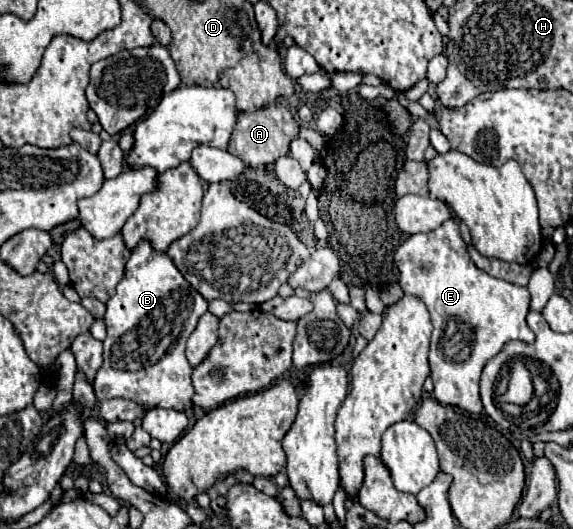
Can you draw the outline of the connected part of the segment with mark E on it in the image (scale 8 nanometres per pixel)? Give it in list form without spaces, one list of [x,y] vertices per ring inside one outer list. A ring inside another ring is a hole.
[[[449,218],[427,234],[409,236],[395,252],[395,264],[405,294],[419,296],[431,312],[433,336],[429,364],[435,382],[433,396],[441,404],[480,415],[483,404],[479,400],[479,376],[483,366],[495,358],[507,342],[519,340],[531,344],[535,340],[535,334],[525,322],[531,302],[529,290],[479,270],[469,258],[455,218]],[[459,324],[469,330],[463,332]]]

